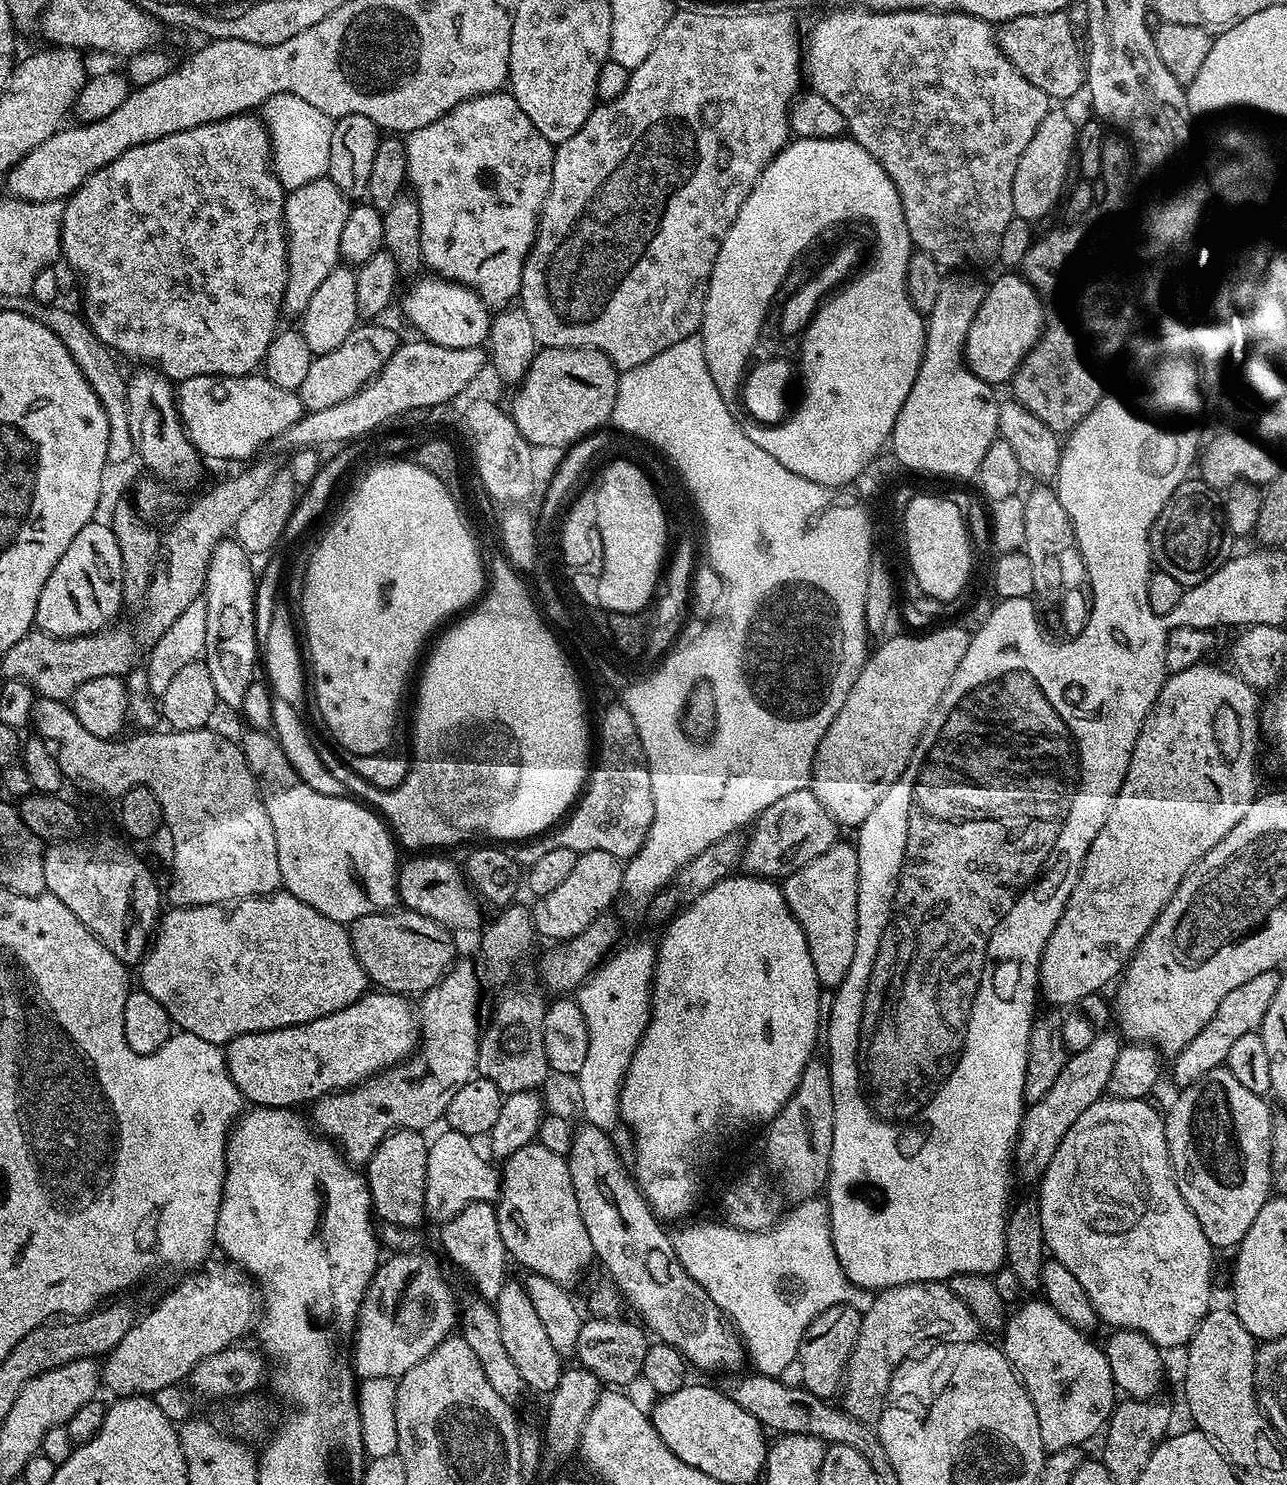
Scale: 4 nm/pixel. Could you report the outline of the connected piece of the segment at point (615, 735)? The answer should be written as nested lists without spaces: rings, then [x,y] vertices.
[[[616,702],[600,716],[600,753],[597,756],[595,753],[594,767],[587,777],[586,787],[570,815],[559,825],[560,832],[552,830],[521,843],[517,847],[520,849],[514,852],[514,859],[517,864],[527,866],[538,862],[538,858],[550,850],[565,848],[578,854],[606,850],[606,854],[614,854],[627,862],[642,850],[642,842],[646,842],[646,834],[650,834],[653,822],[654,790],[650,790],[650,770],[642,750],[642,738],[638,738],[630,710],[626,710],[623,703]]]

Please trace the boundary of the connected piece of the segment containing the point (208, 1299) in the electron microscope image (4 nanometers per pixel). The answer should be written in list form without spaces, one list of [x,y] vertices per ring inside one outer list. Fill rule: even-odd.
[[[205,1263],[189,1271],[185,1275],[188,1277],[178,1281],[176,1288],[170,1289],[168,1294],[157,1302],[153,1312],[148,1312],[145,1316],[141,1315],[132,1328],[126,1330],[126,1338],[122,1338],[122,1342],[118,1342],[118,1346],[114,1346],[114,1350],[103,1357],[102,1384],[105,1389],[109,1388],[113,1392],[111,1394],[113,1397],[152,1396],[163,1387],[187,1381],[192,1375],[194,1366],[198,1366],[198,1362],[218,1354],[218,1350],[233,1347],[237,1342],[243,1341],[240,1339],[251,1328],[257,1327],[257,1289],[231,1263],[212,1263]]]

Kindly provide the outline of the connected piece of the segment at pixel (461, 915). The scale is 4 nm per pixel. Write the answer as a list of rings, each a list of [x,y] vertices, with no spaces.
[[[416,854],[413,860],[408,860],[399,865],[396,878],[396,891],[401,905],[409,912],[420,912],[426,918],[444,925],[449,930],[456,928],[476,928],[480,924],[480,908],[477,897],[474,895],[463,871],[456,869],[452,860],[447,860],[444,854]]]

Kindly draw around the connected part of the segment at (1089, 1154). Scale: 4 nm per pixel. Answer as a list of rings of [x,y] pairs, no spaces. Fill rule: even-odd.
[[[1101,1098],[1095,1100],[1086,1109],[1082,1118],[1078,1118],[1078,1122],[1074,1122],[1074,1126],[1070,1126],[1066,1138],[1062,1138],[1062,1142],[1050,1162],[1050,1166],[1038,1181],[1042,1230],[1044,1231],[1047,1251],[1055,1260],[1062,1262],[1062,1266],[1066,1266],[1066,1270],[1070,1270],[1070,1274],[1074,1274],[1074,1278],[1078,1278],[1078,1282],[1082,1282],[1082,1290],[1086,1290],[1086,1298],[1090,1298],[1097,1317],[1103,1323],[1105,1320],[1110,1326],[1109,1329],[1138,1330],[1142,1334],[1146,1334],[1146,1338],[1150,1338],[1162,1350],[1183,1349],[1196,1333],[1196,1328],[1202,1322],[1204,1315],[1210,1311],[1214,1304],[1212,1301],[1212,1255],[1214,1255],[1214,1249],[1212,1243],[1206,1238],[1206,1234],[1202,1234],[1202,1226],[1198,1222],[1198,1218],[1194,1218],[1194,1210],[1190,1210],[1190,1206],[1186,1206],[1186,1198],[1182,1198],[1182,1194],[1178,1190],[1176,1175],[1172,1172],[1172,1163],[1168,1157],[1164,1121],[1161,1113],[1156,1113],[1148,1103],[1147,1099]]]

